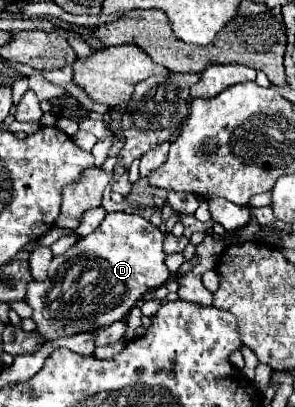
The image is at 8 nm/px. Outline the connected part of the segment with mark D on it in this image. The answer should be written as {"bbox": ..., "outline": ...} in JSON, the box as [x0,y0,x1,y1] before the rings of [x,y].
{"bbox":[26,214,170,340],"outline":[[[108,214],[92,234],[76,242],[66,254],[52,258],[44,282],[30,282],[26,302],[34,308],[36,332],[46,340],[56,340],[96,330],[90,324],[100,328],[124,320],[144,292],[170,278],[162,240],[164,234],[140,214]]]}

